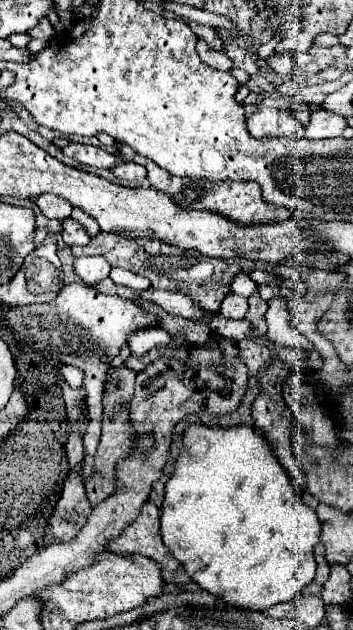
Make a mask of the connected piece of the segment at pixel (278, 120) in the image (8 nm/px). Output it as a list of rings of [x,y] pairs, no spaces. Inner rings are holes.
[[[259,108],[247,118],[247,128],[253,138],[265,136],[295,136],[299,122],[291,110],[277,108]]]

